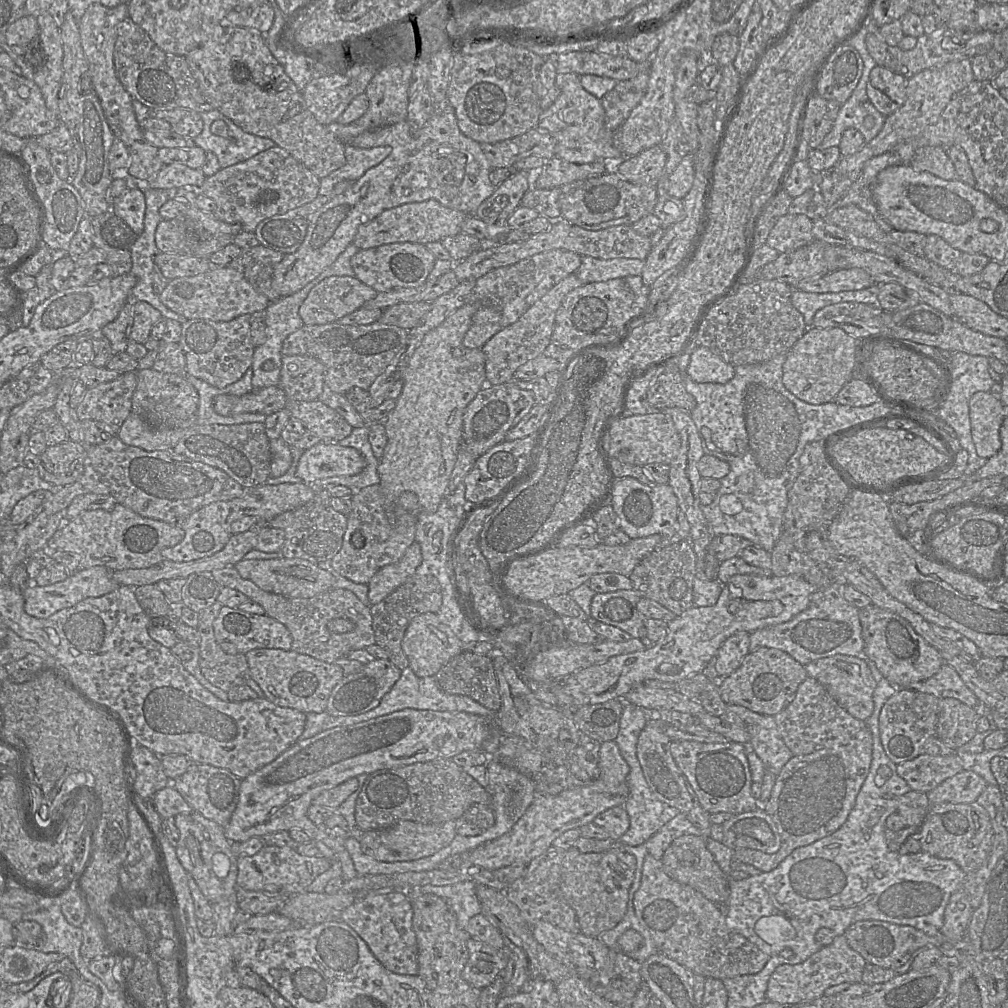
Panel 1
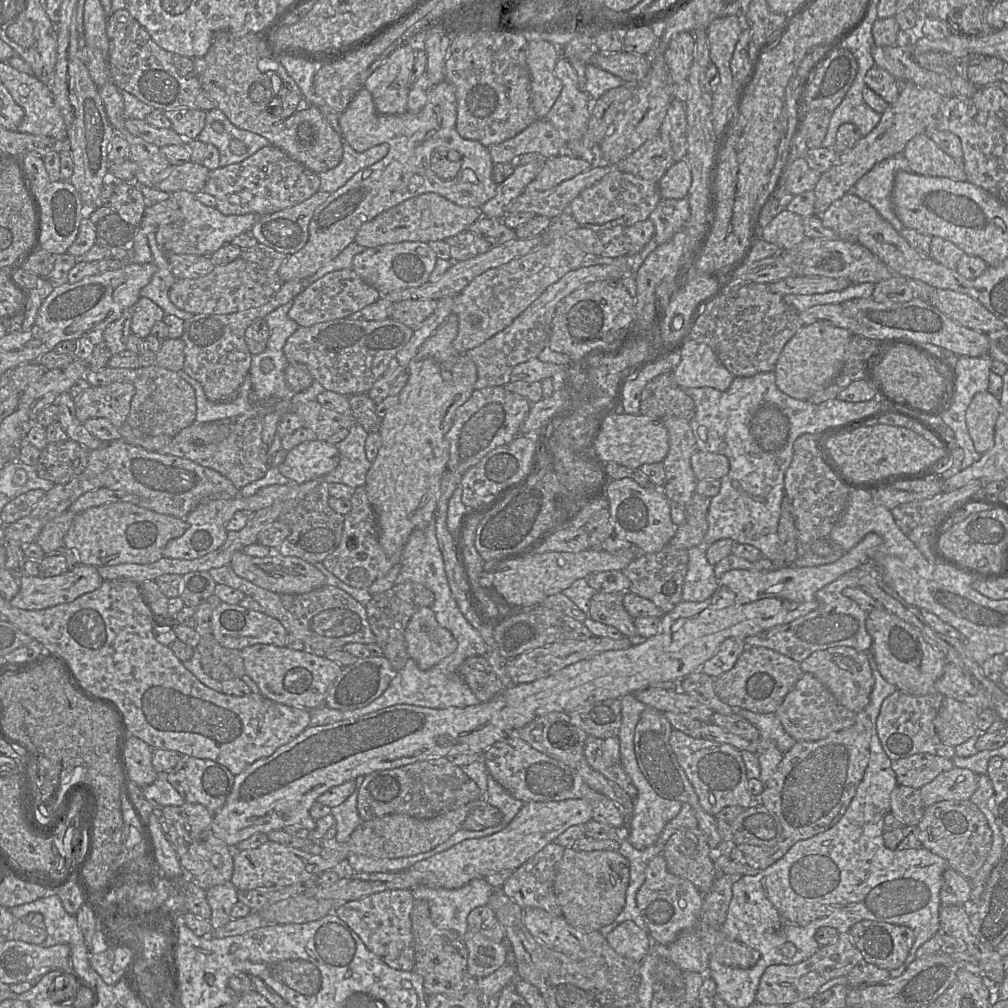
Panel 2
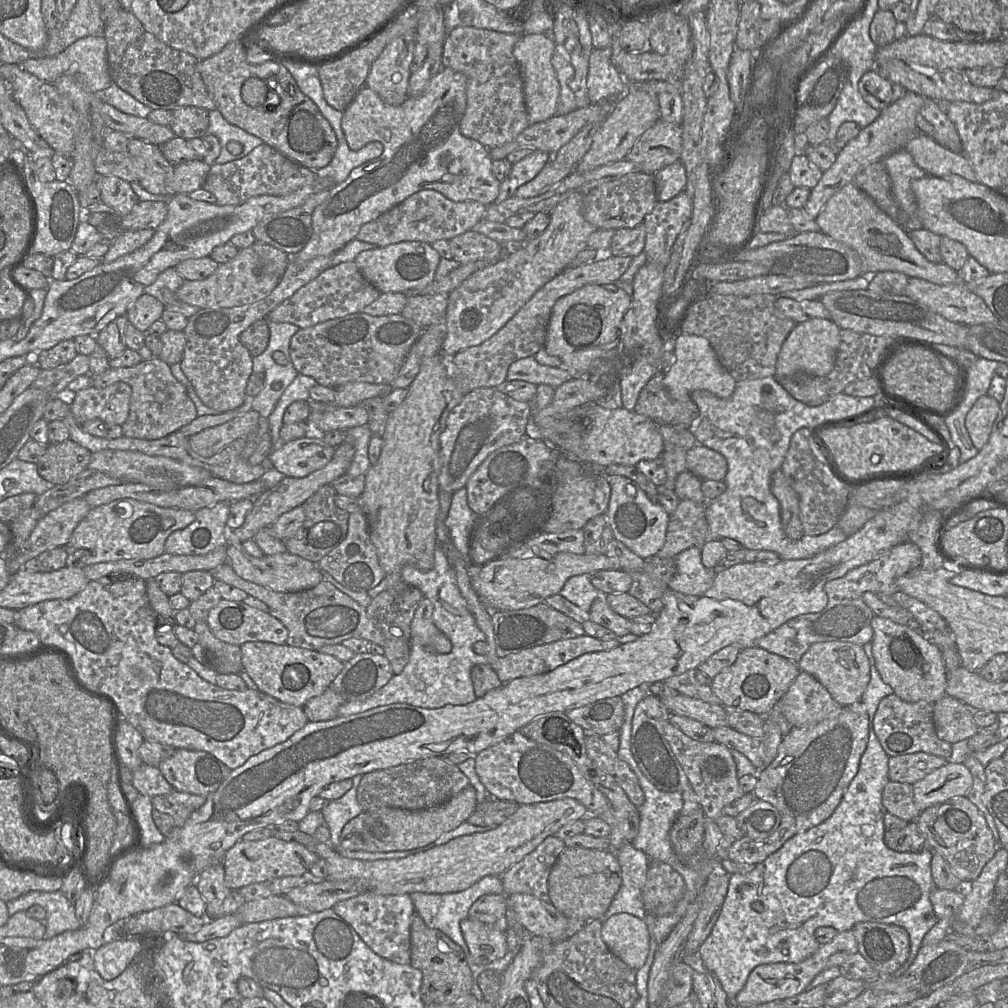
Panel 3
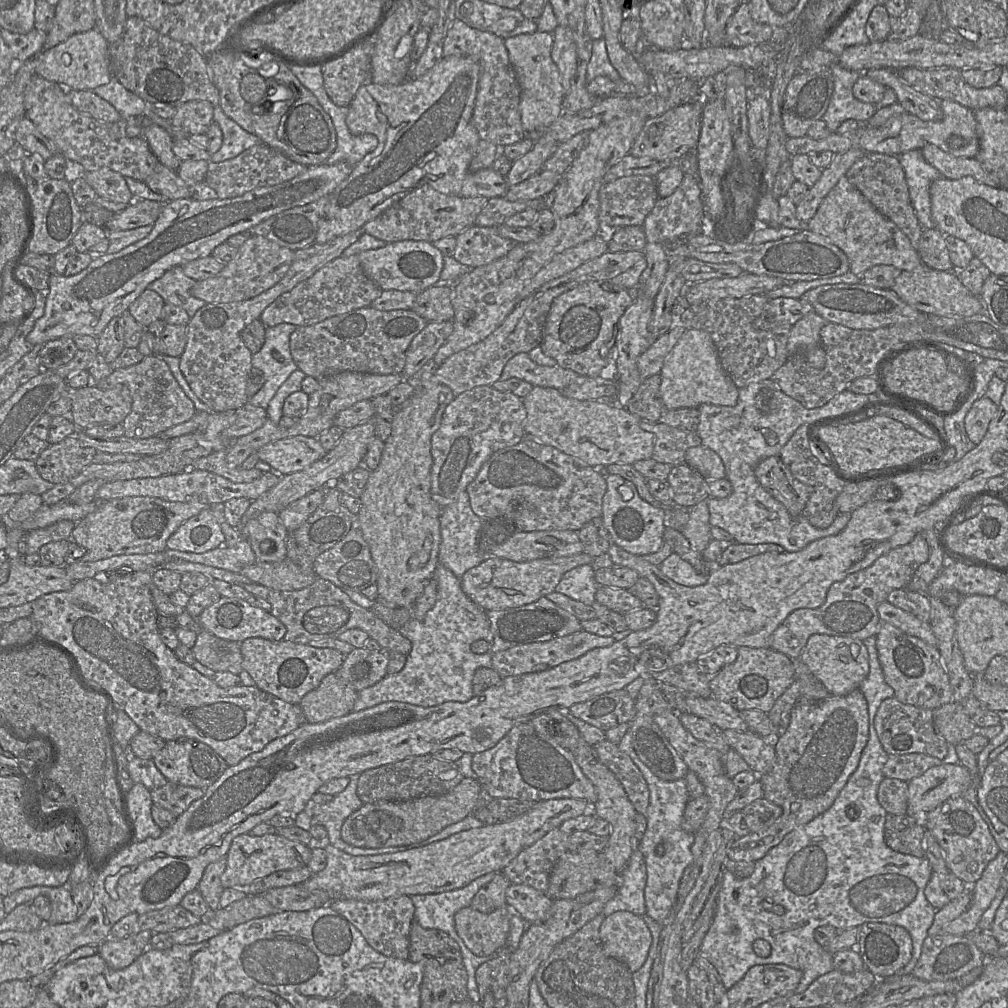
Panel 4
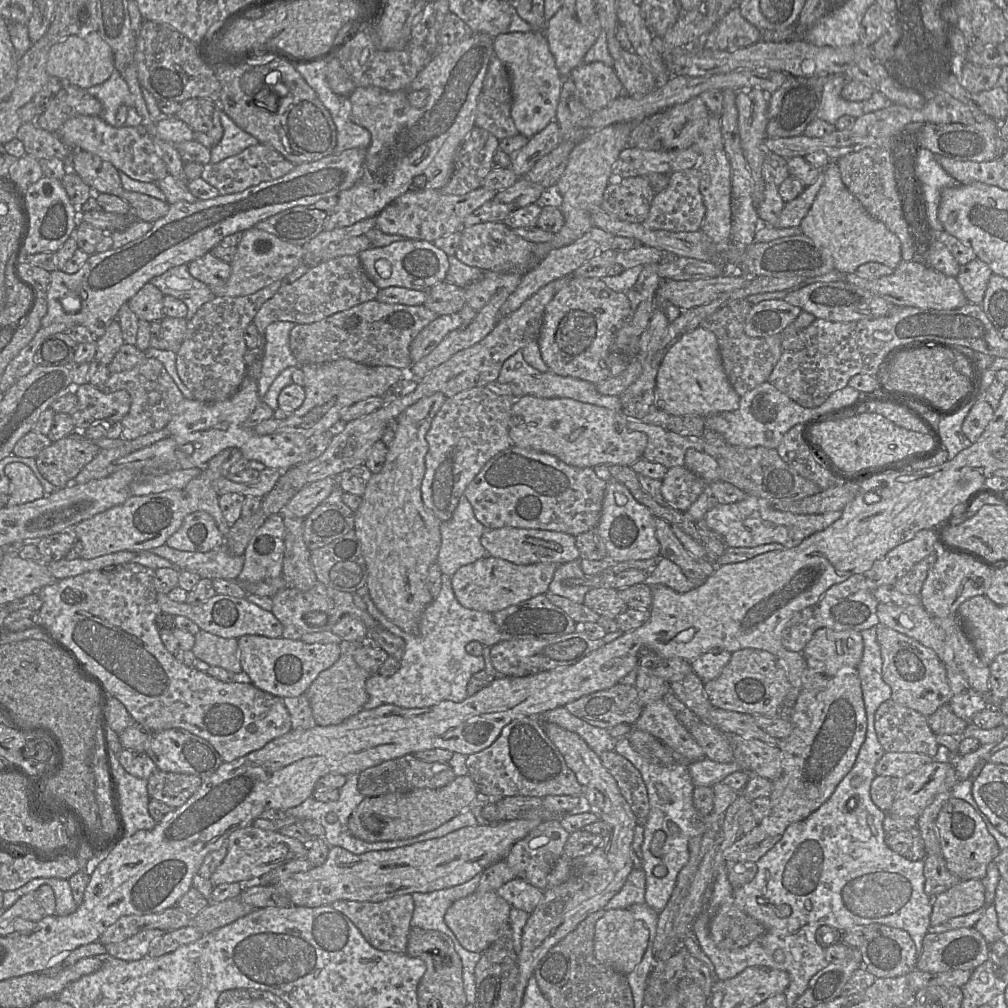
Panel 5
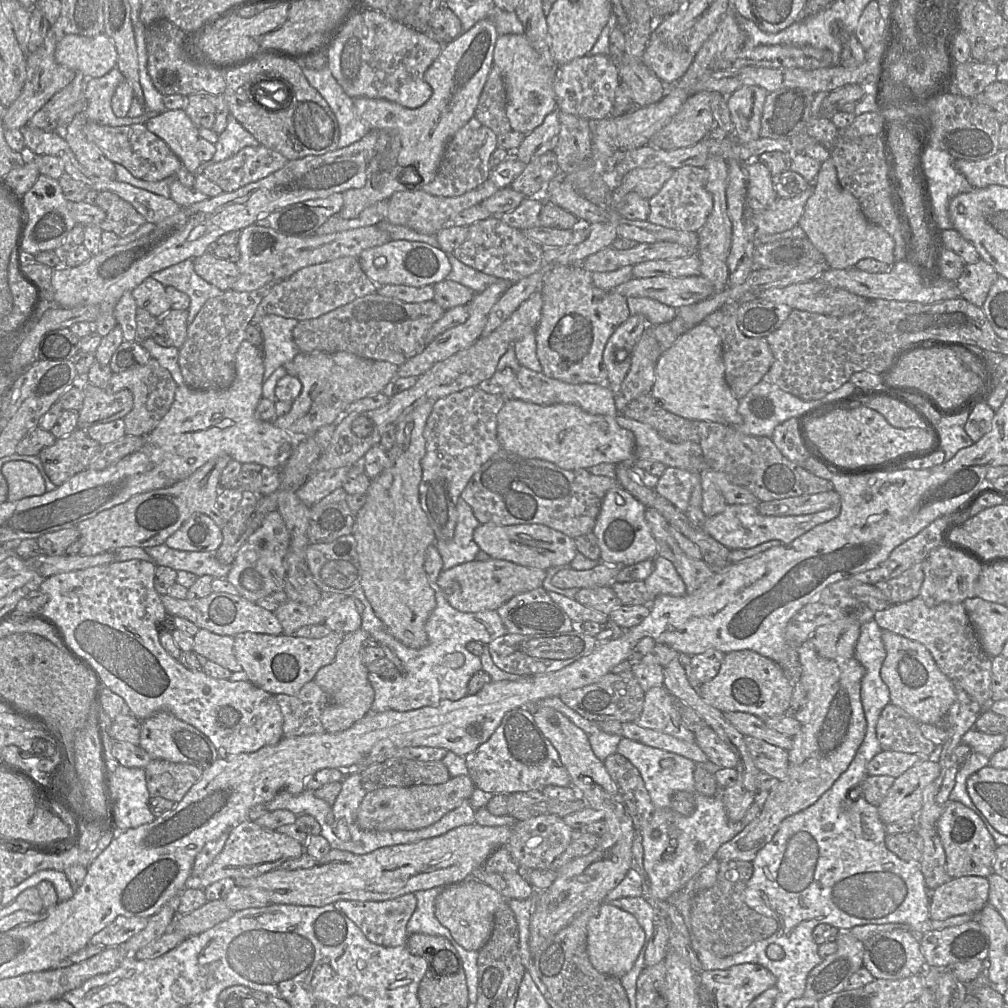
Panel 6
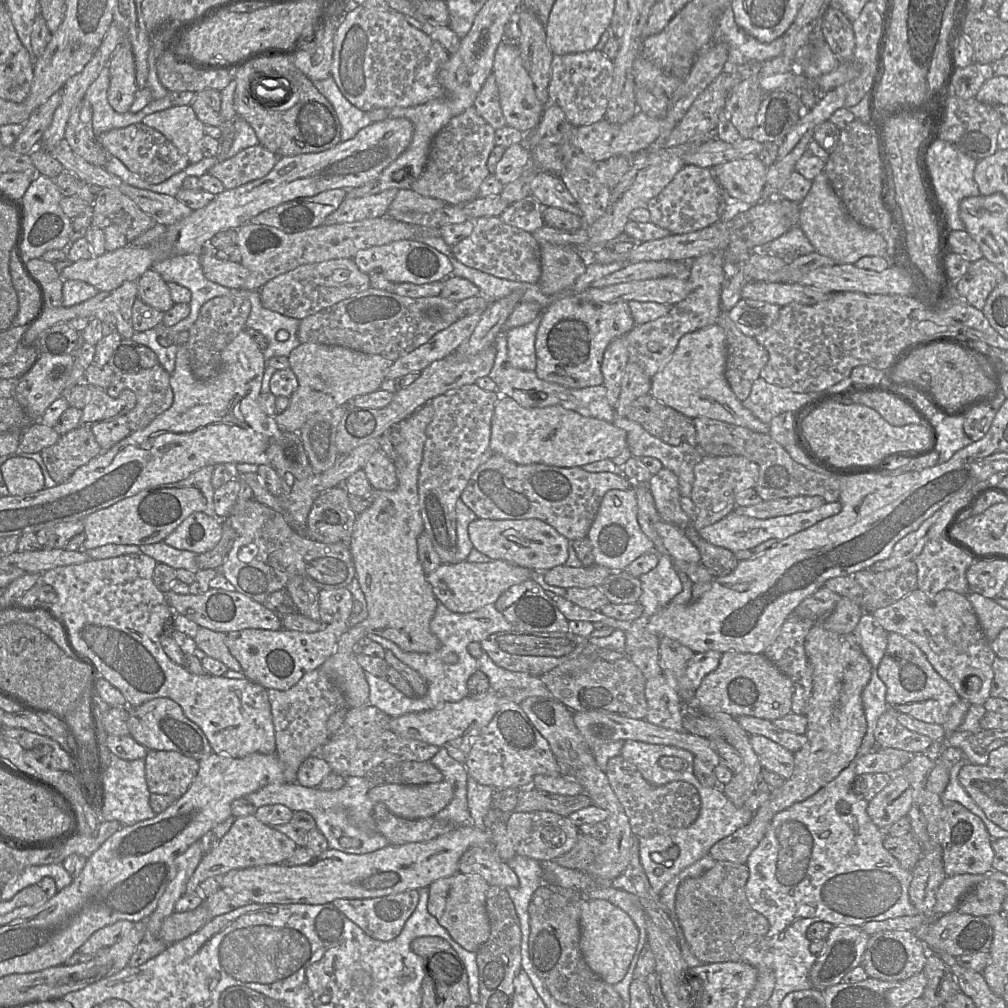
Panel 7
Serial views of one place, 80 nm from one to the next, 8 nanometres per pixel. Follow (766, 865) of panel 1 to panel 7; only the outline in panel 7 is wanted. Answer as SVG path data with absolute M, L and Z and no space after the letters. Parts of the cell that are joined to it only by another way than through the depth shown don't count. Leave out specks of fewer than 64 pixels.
M822 620L816 621L807 634L805 652L812 666L813 686L804 713L807 719L806 742L794 753L792 776L781 787L771 790L769 799L748 824L711 847L709 855L716 861L745 864L765 836L775 814L815 794L856 758L867 731L861 695L871 677L870 662L853 633L830 631L822 625Z

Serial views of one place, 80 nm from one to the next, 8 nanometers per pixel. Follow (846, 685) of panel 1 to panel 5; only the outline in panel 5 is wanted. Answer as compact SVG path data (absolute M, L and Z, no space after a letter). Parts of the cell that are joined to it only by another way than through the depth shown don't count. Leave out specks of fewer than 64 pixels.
M816 630L802 654L807 666L826 676L856 670L863 655L861 633L854 630Z

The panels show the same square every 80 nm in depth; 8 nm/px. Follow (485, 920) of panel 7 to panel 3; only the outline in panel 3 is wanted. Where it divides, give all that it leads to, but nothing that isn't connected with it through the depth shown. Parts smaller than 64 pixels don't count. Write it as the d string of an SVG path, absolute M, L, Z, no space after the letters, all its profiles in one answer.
M469 917L460 922L460 928L474 963L489 965L507 954L508 946L504 932Z

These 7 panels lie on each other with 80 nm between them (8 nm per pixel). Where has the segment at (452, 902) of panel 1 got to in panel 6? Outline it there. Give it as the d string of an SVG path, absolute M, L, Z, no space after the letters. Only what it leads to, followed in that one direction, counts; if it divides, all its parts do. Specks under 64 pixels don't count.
M434 887L415 892L417 905L410 917L406 931L408 936L415 933L439 935L453 940L450 931L435 917L435 900L444 887Z

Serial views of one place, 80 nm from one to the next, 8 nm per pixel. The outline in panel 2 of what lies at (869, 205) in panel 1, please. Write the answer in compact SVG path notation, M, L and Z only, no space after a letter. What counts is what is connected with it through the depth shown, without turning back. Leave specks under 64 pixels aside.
M898 153L875 164L848 191L873 206L897 231L904 226L896 215L892 191L895 174L901 170L912 172L905 155Z

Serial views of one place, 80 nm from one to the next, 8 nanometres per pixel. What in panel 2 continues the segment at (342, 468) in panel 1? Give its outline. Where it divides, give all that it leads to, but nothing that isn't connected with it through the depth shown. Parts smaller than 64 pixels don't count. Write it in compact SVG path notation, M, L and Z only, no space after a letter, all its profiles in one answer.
M305 441L287 452L278 470L293 482L302 484L333 471L339 464L339 455L337 447L326 441Z

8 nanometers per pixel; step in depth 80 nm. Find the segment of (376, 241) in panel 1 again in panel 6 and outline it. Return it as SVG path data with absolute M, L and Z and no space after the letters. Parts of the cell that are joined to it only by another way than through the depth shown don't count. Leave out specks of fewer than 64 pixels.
M487 179L477 188L455 197L444 197L429 194L423 190L398 191L388 199L386 221L394 225L403 225L419 233L436 235L446 227L446 221L459 212L481 204L482 201L495 194L499 188Z

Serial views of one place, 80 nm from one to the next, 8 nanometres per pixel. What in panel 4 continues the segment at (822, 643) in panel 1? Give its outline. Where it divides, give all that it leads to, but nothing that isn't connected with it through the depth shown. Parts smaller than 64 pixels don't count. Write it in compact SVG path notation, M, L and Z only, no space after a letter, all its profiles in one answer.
M918 533L907 544L891 549L886 554L880 556L869 567L848 575L841 581L834 582L828 589L825 602L814 609L800 608L793 611L777 627L769 638L769 648L781 652L792 660L799 660L802 649L806 645L809 637L813 634L828 634L833 636L843 636L864 640L875 636L879 632L880 618L877 606L887 600L888 594L895 589L905 588L912 578L915 570L925 563L929 558L929 546L921 533Z

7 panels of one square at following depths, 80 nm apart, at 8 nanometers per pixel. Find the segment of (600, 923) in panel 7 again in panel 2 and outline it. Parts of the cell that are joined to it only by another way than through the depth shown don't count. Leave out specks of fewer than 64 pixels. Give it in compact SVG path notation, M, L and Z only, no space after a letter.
M633 921L620 923L605 939L616 953L635 962L641 963L650 951L649 934Z

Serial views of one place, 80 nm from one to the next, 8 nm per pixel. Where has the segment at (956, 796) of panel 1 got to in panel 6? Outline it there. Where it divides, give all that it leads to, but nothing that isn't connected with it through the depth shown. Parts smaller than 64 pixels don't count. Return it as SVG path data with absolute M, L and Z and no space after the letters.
M923 758L895 778L884 800L877 807L881 821L886 825L916 818L922 807L925 788L939 776L939 773L938 763Z

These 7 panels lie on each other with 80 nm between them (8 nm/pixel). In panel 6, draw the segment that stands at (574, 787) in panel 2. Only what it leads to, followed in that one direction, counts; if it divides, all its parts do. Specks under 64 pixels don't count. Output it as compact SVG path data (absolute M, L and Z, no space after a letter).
M530 707L507 712L492 736L467 754L465 762L475 787L493 795L542 791L549 785L571 786L571 778L557 750L538 728Z

